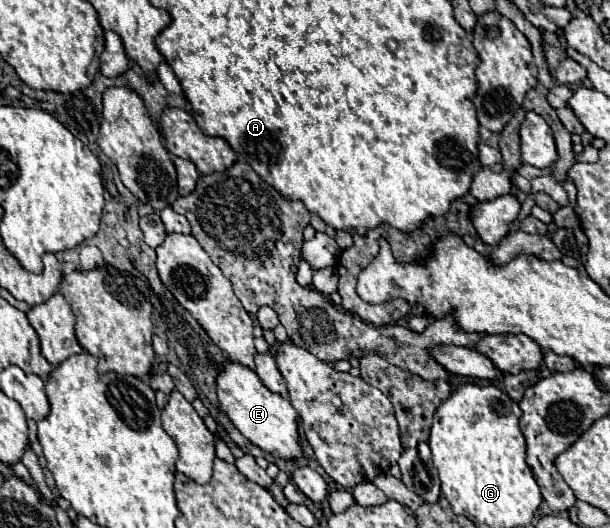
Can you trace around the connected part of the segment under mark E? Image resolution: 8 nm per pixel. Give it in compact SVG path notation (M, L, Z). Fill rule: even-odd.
M227 360L227 364L221 366L215 378L215 390L223 412L249 442L253 442L263 452L269 452L273 456L281 458L301 456L301 444L297 434L297 418L299 418L297 410L291 406L287 398L267 390L259 382L259 376L249 366Z

